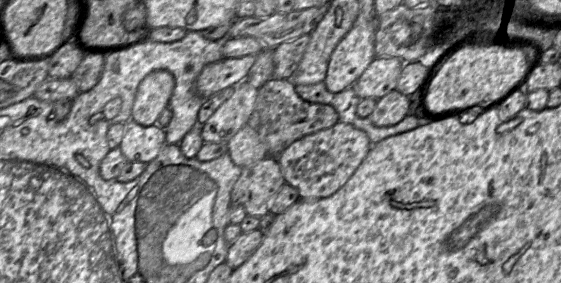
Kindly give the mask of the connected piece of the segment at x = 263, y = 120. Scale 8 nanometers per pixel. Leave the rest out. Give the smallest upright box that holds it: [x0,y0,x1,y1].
[248,79,339,157]

